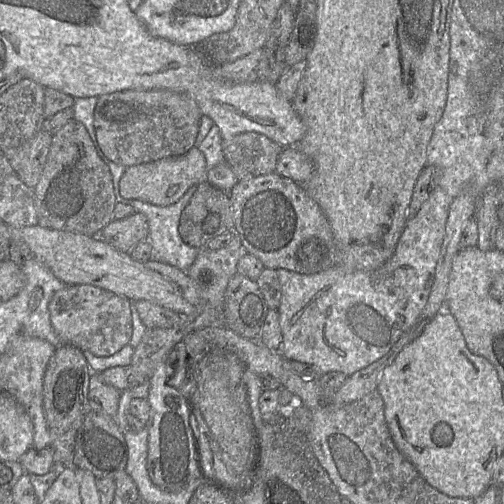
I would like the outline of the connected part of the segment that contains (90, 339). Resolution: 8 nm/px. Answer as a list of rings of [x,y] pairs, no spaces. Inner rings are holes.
[[[66,285],[49,303],[50,321],[62,344],[107,357],[120,351],[131,339],[132,303],[123,296],[91,285]]]

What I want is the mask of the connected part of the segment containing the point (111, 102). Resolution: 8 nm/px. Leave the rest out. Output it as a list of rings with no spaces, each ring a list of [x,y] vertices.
[[[126,90],[102,95],[94,113],[97,142],[115,164],[131,167],[176,157],[195,144],[202,112],[194,99],[169,90]]]

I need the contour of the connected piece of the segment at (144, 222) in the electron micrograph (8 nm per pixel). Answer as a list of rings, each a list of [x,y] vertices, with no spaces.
[[[135,212],[133,215],[129,216],[127,218],[124,218],[122,220],[112,220],[106,227],[104,227],[100,231],[98,236],[92,236],[92,237],[98,237],[98,238],[102,239],[103,241],[105,241],[106,243],[108,243],[109,245],[111,245],[112,247],[116,248],[117,250],[124,252],[124,253],[128,253],[138,243],[140,243],[144,240],[148,240],[148,235],[149,235],[149,224],[148,224],[148,220],[147,220],[146,216],[143,215],[142,213]]]

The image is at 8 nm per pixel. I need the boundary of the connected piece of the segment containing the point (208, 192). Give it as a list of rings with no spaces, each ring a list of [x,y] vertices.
[[[209,182],[198,184],[180,216],[178,231],[182,240],[191,247],[204,248],[211,239],[233,230],[229,192]]]

